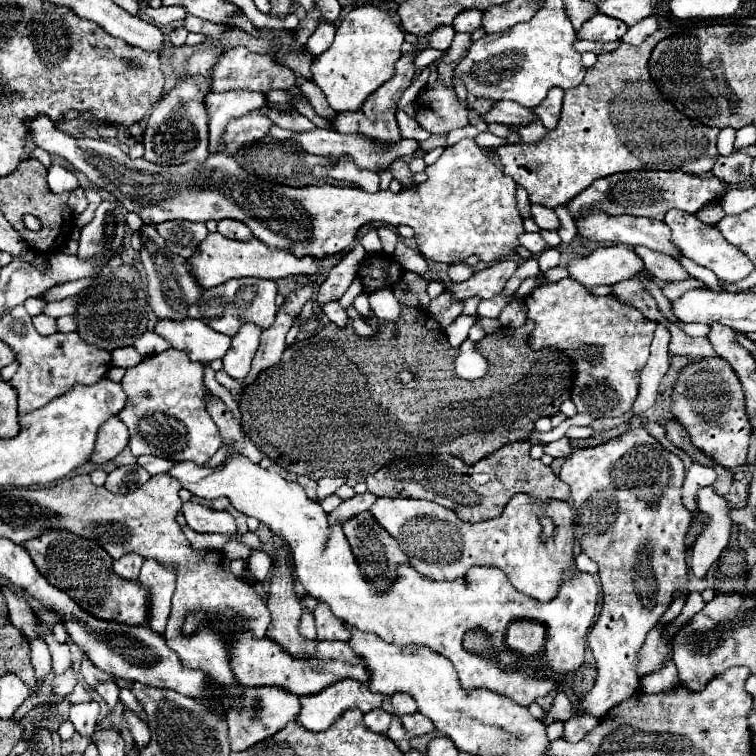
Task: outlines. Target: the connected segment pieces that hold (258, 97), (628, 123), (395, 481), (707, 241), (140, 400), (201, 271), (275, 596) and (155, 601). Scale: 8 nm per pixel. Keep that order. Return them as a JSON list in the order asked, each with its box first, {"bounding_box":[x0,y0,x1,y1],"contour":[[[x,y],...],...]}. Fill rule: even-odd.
[{"bounding_box":[205,91,267,153],"contour":[[[223,91],[223,93],[209,93],[205,99],[205,107],[209,113],[209,153],[219,153],[223,145],[219,143],[225,125],[241,117],[257,107],[261,107],[267,97],[259,91]]]},{"bounding_box":[493,29,719,207],"contour":[[[657,29],[649,39],[641,45],[621,43],[619,49],[611,53],[601,53],[597,63],[587,69],[583,83],[575,89],[569,89],[563,99],[563,111],[557,129],[549,131],[549,135],[537,143],[519,143],[519,145],[503,145],[493,153],[501,159],[505,175],[513,177],[517,185],[525,187],[531,203],[539,203],[545,207],[559,207],[569,203],[575,195],[587,189],[595,179],[633,169],[683,169],[685,173],[703,175],[711,171],[717,159],[717,135],[719,129],[701,125],[685,117],[677,111],[661,93],[661,89],[653,83],[649,73],[649,55],[653,47],[671,35],[671,29]]]},{"bounding_box":[367,443,569,521],"contour":[[[509,443],[495,451],[493,455],[477,461],[475,465],[465,465],[453,455],[411,455],[391,465],[381,467],[377,473],[367,477],[369,493],[375,497],[403,497],[403,499],[425,499],[449,507],[463,521],[485,521],[495,519],[505,509],[505,503],[517,493],[527,493],[531,499],[565,499],[569,497],[569,487],[553,475],[551,467],[541,461],[531,459],[531,443]]]},{"bounding_box":[665,209,755,283],"contour":[[[677,209],[667,211],[667,215],[665,215],[665,225],[671,229],[669,241],[673,241],[673,245],[681,251],[681,255],[693,259],[693,261],[695,261],[697,265],[701,265],[701,267],[711,269],[711,271],[713,271],[719,279],[723,279],[723,281],[729,281],[729,283],[741,281],[741,279],[745,279],[745,277],[755,269],[755,265],[753,265],[735,245],[731,245],[731,243],[717,231],[717,227],[699,221],[699,219],[697,219],[695,215],[691,215],[691,213],[677,211]]]},{"bounding_box":[119,349,221,465],"contour":[[[167,349],[159,355],[145,357],[139,365],[125,371],[125,377],[121,383],[127,393],[127,407],[119,413],[119,417],[131,433],[129,449],[135,457],[157,455],[169,461],[189,459],[189,461],[195,461],[197,465],[203,465],[217,453],[217,449],[221,447],[221,435],[207,411],[205,399],[211,395],[211,391],[207,391],[203,385],[203,367],[205,367],[203,363],[191,361],[183,351]]]},{"bounding_box":[189,233,319,289],"contour":[[[209,233],[205,241],[199,243],[197,251],[189,259],[193,267],[193,275],[203,289],[217,287],[233,277],[261,277],[261,279],[281,279],[289,275],[315,275],[319,271],[319,261],[315,257],[301,257],[297,259],[291,251],[285,249],[271,249],[261,243],[257,237],[249,241],[235,241],[227,239],[221,233]]]},{"bounding_box":[267,545,317,657],"contour":[[[283,545],[277,549],[277,555],[275,555],[275,567],[273,567],[273,573],[271,573],[271,581],[269,581],[269,597],[267,597],[267,609],[271,611],[271,625],[269,625],[269,631],[267,631],[267,637],[277,641],[287,653],[291,653],[293,657],[311,657],[315,653],[315,647],[317,647],[317,641],[307,641],[301,633],[299,633],[299,621],[301,621],[301,603],[299,603],[299,597],[297,597],[297,591],[295,591],[295,575],[293,575],[293,569],[291,569],[291,563],[289,563],[289,549]]]},{"bounding_box":[139,559,177,633],"contour":[[[145,559],[139,581],[149,587],[151,591],[151,621],[149,627],[157,633],[165,631],[169,613],[171,613],[171,597],[175,591],[177,571],[173,567],[161,567],[161,563],[153,559]]]}]

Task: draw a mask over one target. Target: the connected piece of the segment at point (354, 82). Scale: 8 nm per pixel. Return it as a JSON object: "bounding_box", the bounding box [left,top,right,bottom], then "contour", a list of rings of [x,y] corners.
{"bounding_box":[313,5,403,113],"contour":[[[373,5],[353,9],[339,25],[333,45],[313,59],[313,83],[323,91],[335,113],[357,111],[365,99],[395,75],[395,61],[401,57],[403,29],[393,17]]]}

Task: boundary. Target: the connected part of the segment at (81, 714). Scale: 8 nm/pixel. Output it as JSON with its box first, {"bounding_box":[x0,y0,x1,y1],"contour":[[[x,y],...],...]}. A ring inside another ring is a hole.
{"bounding_box":[69,703,99,737],"contour":[[[81,703],[81,705],[71,705],[69,719],[75,725],[75,731],[83,737],[93,737],[95,727],[97,727],[97,717],[99,717],[99,703]]]}

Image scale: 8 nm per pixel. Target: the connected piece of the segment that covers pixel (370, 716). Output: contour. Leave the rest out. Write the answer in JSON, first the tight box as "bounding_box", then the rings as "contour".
{"bounding_box":[365,709,391,735],"contour":[[[373,709],[369,713],[365,713],[365,727],[371,729],[373,733],[381,733],[385,735],[387,729],[389,729],[389,723],[391,723],[391,715],[385,713],[383,709]]]}

